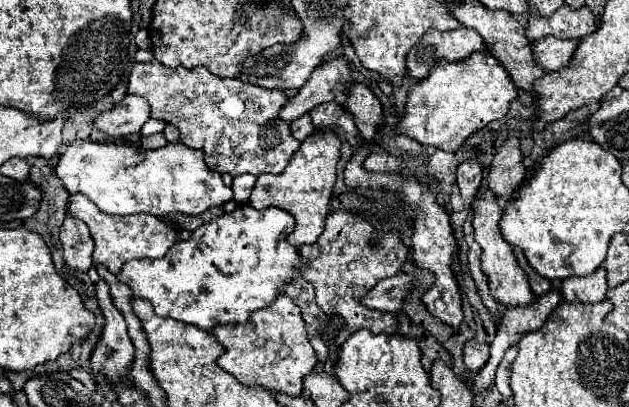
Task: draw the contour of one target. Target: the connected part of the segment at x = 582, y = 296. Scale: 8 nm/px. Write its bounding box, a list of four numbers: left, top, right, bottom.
[561,265,607,303]

